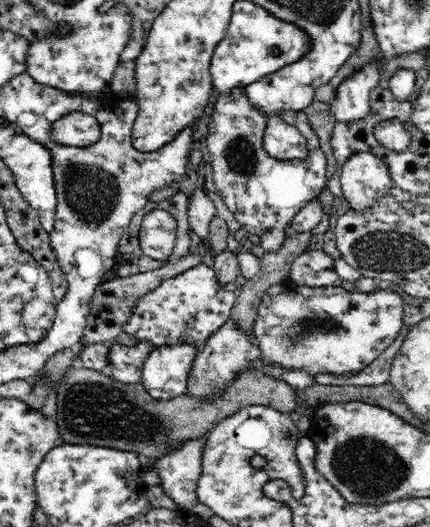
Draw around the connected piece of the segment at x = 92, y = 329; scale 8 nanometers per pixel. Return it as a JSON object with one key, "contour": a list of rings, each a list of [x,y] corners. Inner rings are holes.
{"contour":[[[190,253],[188,256],[178,258],[176,262],[170,262],[166,266],[158,266],[154,270],[146,270],[144,273],[131,277],[116,278],[112,279],[112,282],[100,284],[91,301],[86,329],[84,329],[80,344],[76,346],[75,351],[82,352],[84,346],[90,346],[90,344],[109,345],[110,343],[114,343],[116,337],[123,332],[124,324],[132,316],[138,300],[142,300],[150,293],[156,291],[164,280],[174,278],[185,270],[198,266],[200,263],[202,263],[202,256]]]}

